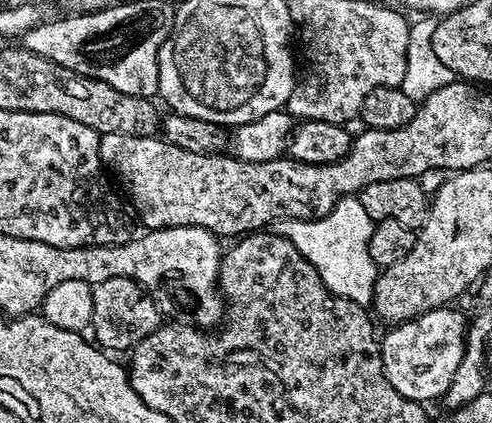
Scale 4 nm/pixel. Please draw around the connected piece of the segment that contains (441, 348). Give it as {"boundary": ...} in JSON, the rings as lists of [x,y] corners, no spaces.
{"boundary":[[[455,306],[446,308],[434,308],[425,314],[421,314],[412,320],[406,320],[404,324],[397,324],[386,329],[387,333],[382,333],[379,353],[381,362],[385,370],[385,378],[389,378],[389,386],[397,390],[407,400],[417,400],[428,402],[427,400],[436,400],[444,396],[449,390],[449,382],[453,382],[453,373],[461,363],[461,354],[465,338],[467,337],[467,320],[461,313],[455,309]]]}

